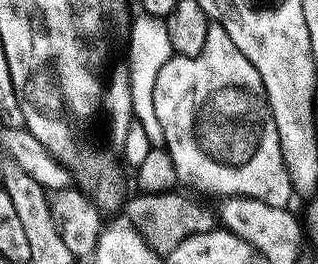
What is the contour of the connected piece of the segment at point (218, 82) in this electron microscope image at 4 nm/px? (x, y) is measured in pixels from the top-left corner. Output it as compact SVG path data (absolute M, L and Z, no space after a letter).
M209 25L206 42L200 52L177 54L162 64L154 80L154 113L162 124L164 146L172 157L181 183L189 182L208 194L248 197L281 207L287 207L288 201L294 198L264 85L254 64L250 64L250 60L238 52L234 40L226 36L226 28Z

